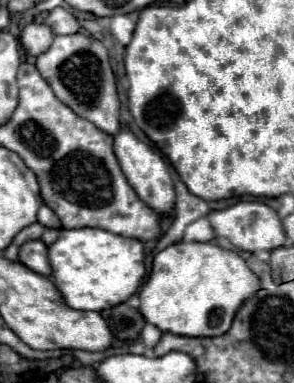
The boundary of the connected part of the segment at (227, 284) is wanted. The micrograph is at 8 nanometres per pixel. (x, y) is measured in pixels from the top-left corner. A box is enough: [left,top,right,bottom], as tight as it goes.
[140,243,260,337]

